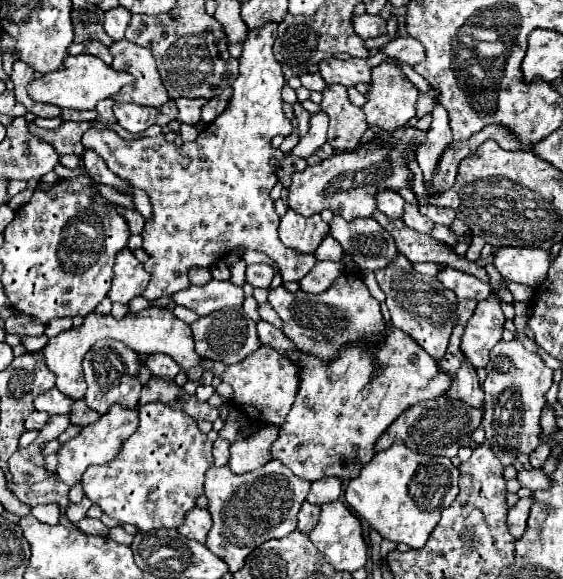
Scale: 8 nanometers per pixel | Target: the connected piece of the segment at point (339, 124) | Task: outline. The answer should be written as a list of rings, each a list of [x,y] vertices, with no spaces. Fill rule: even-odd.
[[[328,85],[324,89],[324,99],[320,107],[330,117],[328,143],[340,151],[354,149],[366,131],[366,119],[364,113],[350,103],[346,87]]]

